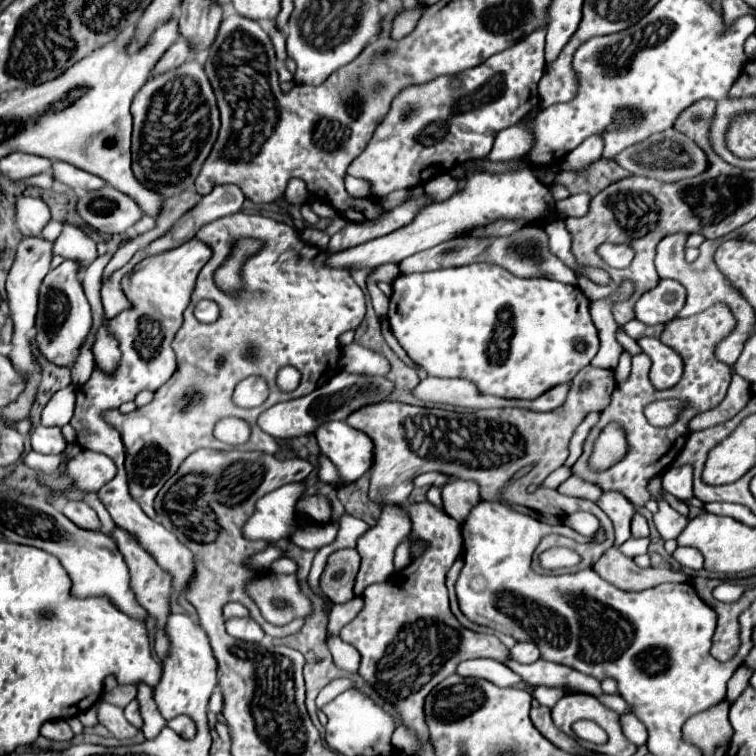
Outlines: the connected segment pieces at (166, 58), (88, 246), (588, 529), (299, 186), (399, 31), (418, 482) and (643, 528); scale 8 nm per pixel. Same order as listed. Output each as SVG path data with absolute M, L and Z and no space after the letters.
M185 39L175 41L175 43L163 53L163 57L157 61L157 65L153 67L153 77L155 77L155 75L161 75L163 71L171 71L171 69L179 67L181 63L189 61L189 59L191 59L189 55L191 55L191 51L189 51L189 45L185 43Z
M63 223L63 231L53 247L55 255L63 255L65 259L73 259L79 263L79 271L83 273L97 259L97 243L89 239L89 235L73 223Z
M571 513L565 517L563 523L585 537L593 537L599 529L599 519L591 513Z
M297 178L289 181L284 193L285 200L290 204L303 204L307 201L308 195L305 183Z
M421 7L399 13L399 15L393 19L391 39L403 39L405 35L409 35L409 33L415 29L415 25L417 25L419 19L421 19Z
M423 473L415 479L415 487L425 487L425 485L435 485L435 487L443 487L443 483L449 483L451 477L445 473Z
M639 513L631 519L631 535L633 537L649 537L649 525L647 525L645 517L641 517Z

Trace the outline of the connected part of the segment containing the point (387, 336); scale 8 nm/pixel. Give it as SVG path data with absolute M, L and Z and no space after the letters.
M386 316L382 318L381 325L383 337L387 341L387 344L391 347L391 349L393 349L393 351L395 351L398 357L403 360L407 366L413 367L413 369L417 370L419 368L418 364L416 364L412 359L408 357L406 352L403 350L396 338L393 336Z

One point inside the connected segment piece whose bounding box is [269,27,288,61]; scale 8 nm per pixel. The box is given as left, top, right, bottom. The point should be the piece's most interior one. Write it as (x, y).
(278, 37)

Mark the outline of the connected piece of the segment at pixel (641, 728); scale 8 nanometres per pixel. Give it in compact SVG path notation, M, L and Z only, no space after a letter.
M621 715L621 725L625 729L625 737L633 741L635 745L645 745L647 743L647 729L645 725L635 717L635 715Z

